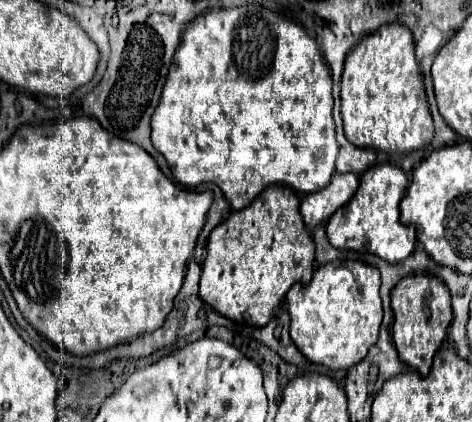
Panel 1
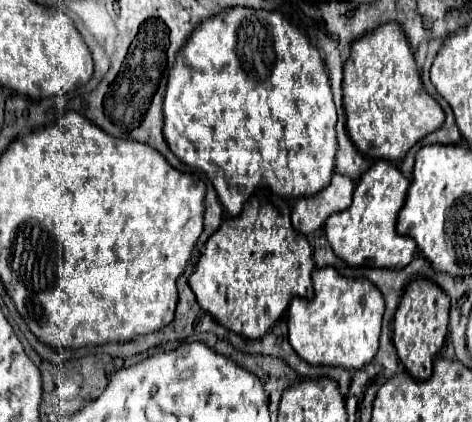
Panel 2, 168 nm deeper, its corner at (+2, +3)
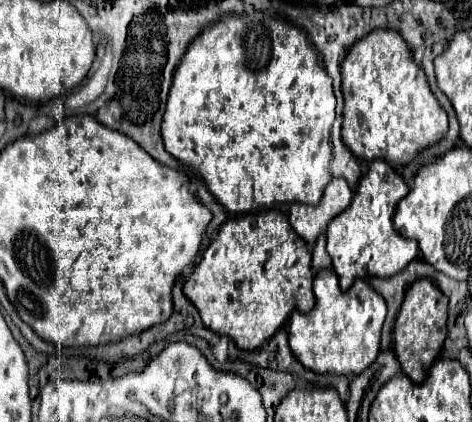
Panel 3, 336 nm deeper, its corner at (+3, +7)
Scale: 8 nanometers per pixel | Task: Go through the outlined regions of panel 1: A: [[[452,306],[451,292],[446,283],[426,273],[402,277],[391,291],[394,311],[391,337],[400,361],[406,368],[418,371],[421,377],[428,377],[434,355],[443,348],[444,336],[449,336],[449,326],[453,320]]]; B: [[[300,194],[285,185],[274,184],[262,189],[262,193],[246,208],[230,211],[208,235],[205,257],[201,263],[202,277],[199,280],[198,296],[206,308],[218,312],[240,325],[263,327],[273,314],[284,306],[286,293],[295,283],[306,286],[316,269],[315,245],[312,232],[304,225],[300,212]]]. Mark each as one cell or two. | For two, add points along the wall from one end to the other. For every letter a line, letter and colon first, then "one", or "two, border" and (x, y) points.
A: one
B: one

